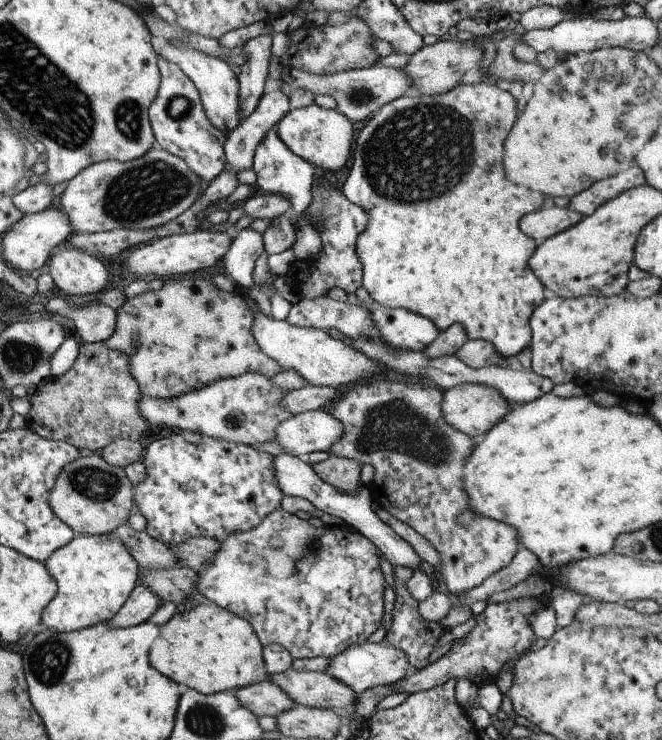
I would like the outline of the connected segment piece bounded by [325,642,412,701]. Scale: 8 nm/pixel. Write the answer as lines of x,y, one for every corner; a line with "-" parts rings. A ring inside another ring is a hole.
364,642
361,645
349,646
343,653
330,657
330,666
326,673
340,682
347,684
347,687
355,690
357,701
362,692
367,688
374,688
379,684
393,684
404,679
412,670
412,666
407,659
407,654
399,648
385,643

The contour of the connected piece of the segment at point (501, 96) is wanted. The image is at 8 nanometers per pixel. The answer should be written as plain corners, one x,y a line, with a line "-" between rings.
488,82
458,84
450,91
437,95
409,93
398,97
374,112
372,118
358,132
356,146
352,152
352,168
342,190
343,195
350,202
367,212
367,225
358,235
356,252
363,268
362,285
375,300
375,304
392,309
403,308
425,316
439,328
440,332
453,324
463,324
469,340
482,339
491,342
506,360
510,356
516,356
531,344
530,317
534,309
549,295
543,282
534,274
534,271
528,268
528,260
532,258
537,244
518,228
522,216
526,216
534,208
542,208
544,194
528,188
520,188
514,182
510,182
504,176
504,166
502,166
503,144
519,112
516,103
510,91
505,88
500,89
498,85

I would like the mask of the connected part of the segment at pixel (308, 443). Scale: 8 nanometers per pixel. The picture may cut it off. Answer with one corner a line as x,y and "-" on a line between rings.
318,409
294,415
277,427
275,442
301,457
310,452
328,451
345,433
344,424
328,410

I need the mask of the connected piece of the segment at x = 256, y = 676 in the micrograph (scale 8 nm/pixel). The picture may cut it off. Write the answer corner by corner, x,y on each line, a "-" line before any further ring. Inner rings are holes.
214,603
186,608
183,614
177,612
168,623
162,625
161,634
150,649
149,661
156,670
174,680
175,683
186,684
205,695
236,691
268,678
269,672
263,657
263,644
247,620

